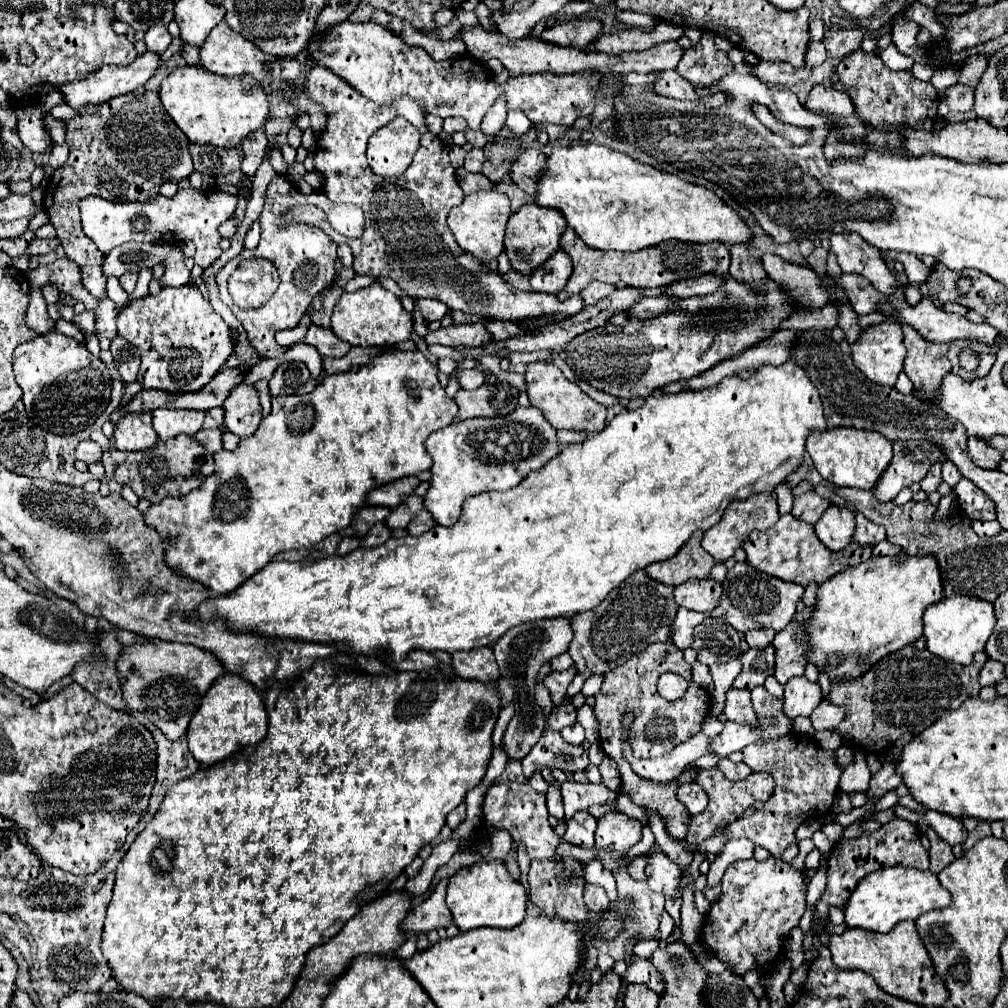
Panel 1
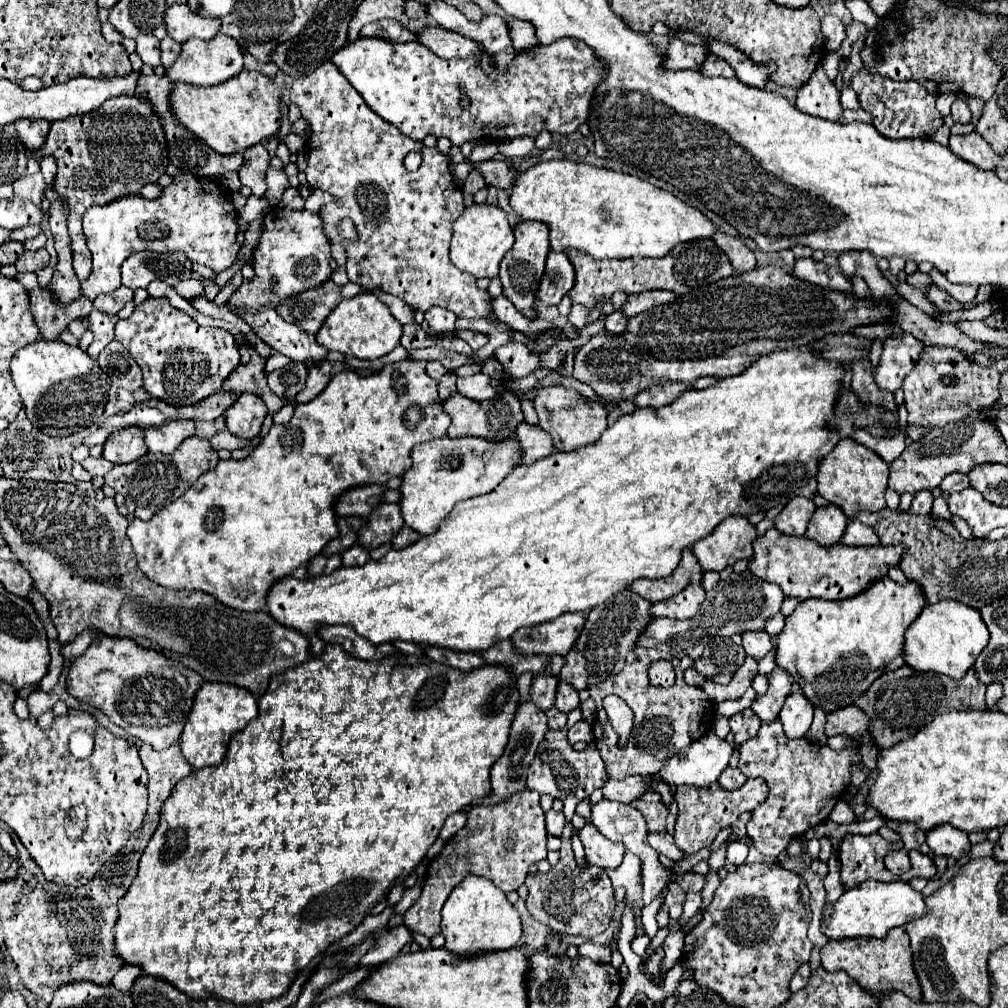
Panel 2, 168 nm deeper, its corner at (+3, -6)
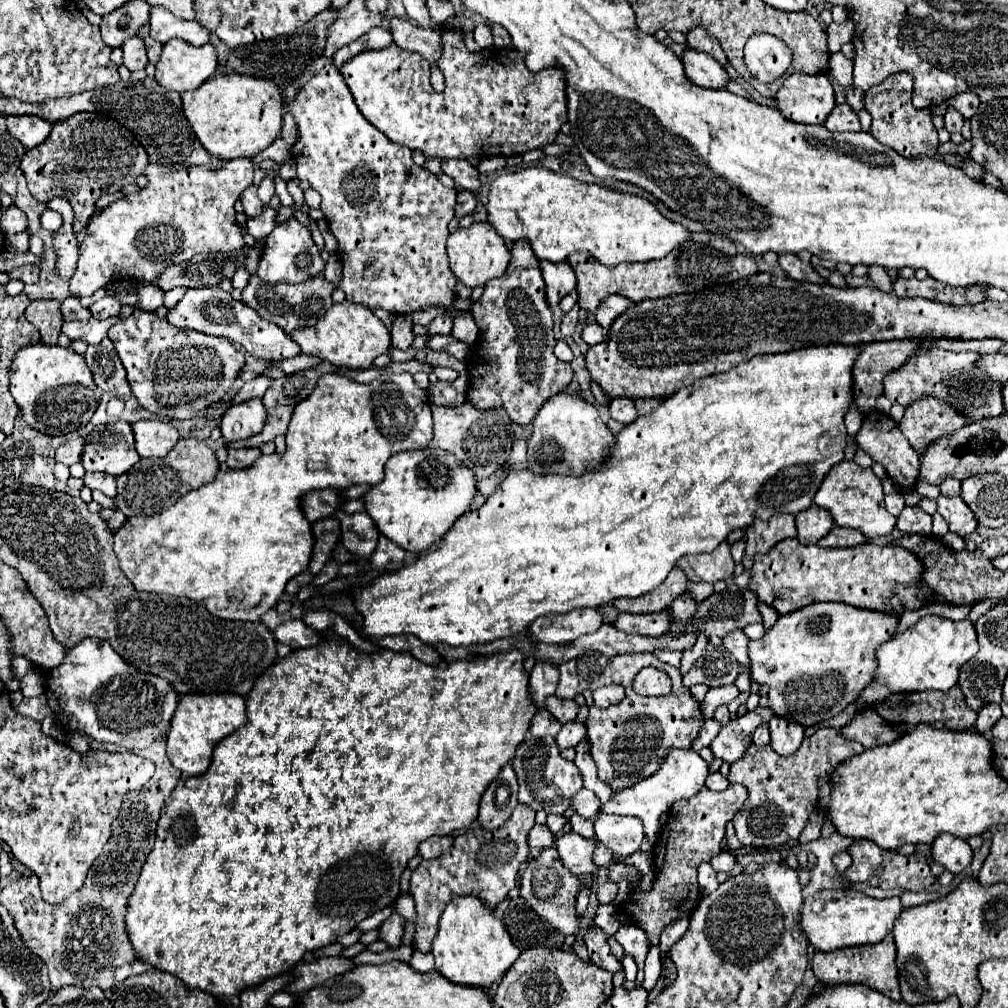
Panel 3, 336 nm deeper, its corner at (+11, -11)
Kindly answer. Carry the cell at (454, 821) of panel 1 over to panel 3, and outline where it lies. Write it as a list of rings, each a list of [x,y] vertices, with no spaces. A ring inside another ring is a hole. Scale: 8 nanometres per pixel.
[[[432,837],[428,841],[424,841],[420,845],[420,851],[418,855],[426,861],[432,861],[432,859],[440,859],[448,849],[452,847],[452,837]]]

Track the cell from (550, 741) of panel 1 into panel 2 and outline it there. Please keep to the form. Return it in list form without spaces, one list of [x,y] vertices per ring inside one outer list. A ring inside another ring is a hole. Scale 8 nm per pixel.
[[[548,730],[544,742],[540,744],[540,750],[538,750],[534,762],[530,764],[526,786],[530,790],[540,792],[540,794],[550,794],[552,798],[560,798],[564,802],[564,816],[570,822],[574,816],[576,804],[584,796],[590,796],[606,780],[608,780],[608,776],[606,776],[604,764],[600,762],[598,750],[576,752],[566,740],[566,730]]]

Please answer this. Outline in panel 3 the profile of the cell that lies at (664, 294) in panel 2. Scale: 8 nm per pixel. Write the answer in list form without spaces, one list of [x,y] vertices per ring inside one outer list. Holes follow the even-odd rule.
[[[610,295],[594,311],[594,321],[600,327],[608,329],[612,325],[612,319],[616,319],[616,315],[620,315],[620,311],[626,311],[628,307],[632,307],[630,299],[624,299],[622,295]]]

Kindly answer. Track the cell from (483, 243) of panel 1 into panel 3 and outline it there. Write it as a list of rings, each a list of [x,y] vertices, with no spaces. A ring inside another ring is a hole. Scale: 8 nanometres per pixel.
[[[474,223],[468,229],[458,229],[448,237],[448,259],[450,259],[450,269],[452,273],[458,277],[458,281],[462,281],[468,287],[478,287],[478,285],[486,285],[490,279],[502,277],[508,261],[510,261],[510,251],[504,245],[504,239],[500,239],[496,235],[496,231],[492,231],[488,227],[488,223]]]

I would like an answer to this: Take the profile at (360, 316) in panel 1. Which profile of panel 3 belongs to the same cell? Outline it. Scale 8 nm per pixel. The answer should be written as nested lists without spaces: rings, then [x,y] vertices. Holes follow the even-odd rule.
[[[348,301],[334,303],[314,327],[296,329],[290,333],[290,339],[300,345],[304,355],[314,355],[322,361],[330,361],[336,367],[350,369],[368,369],[378,355],[392,349],[390,331],[384,327],[384,323],[368,307]]]

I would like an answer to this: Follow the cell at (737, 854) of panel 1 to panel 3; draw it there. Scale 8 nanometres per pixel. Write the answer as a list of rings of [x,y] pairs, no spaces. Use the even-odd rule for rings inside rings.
[[[722,851],[720,855],[712,857],[710,865],[716,869],[716,871],[724,871],[724,873],[730,873],[734,869],[734,855],[730,851]]]

